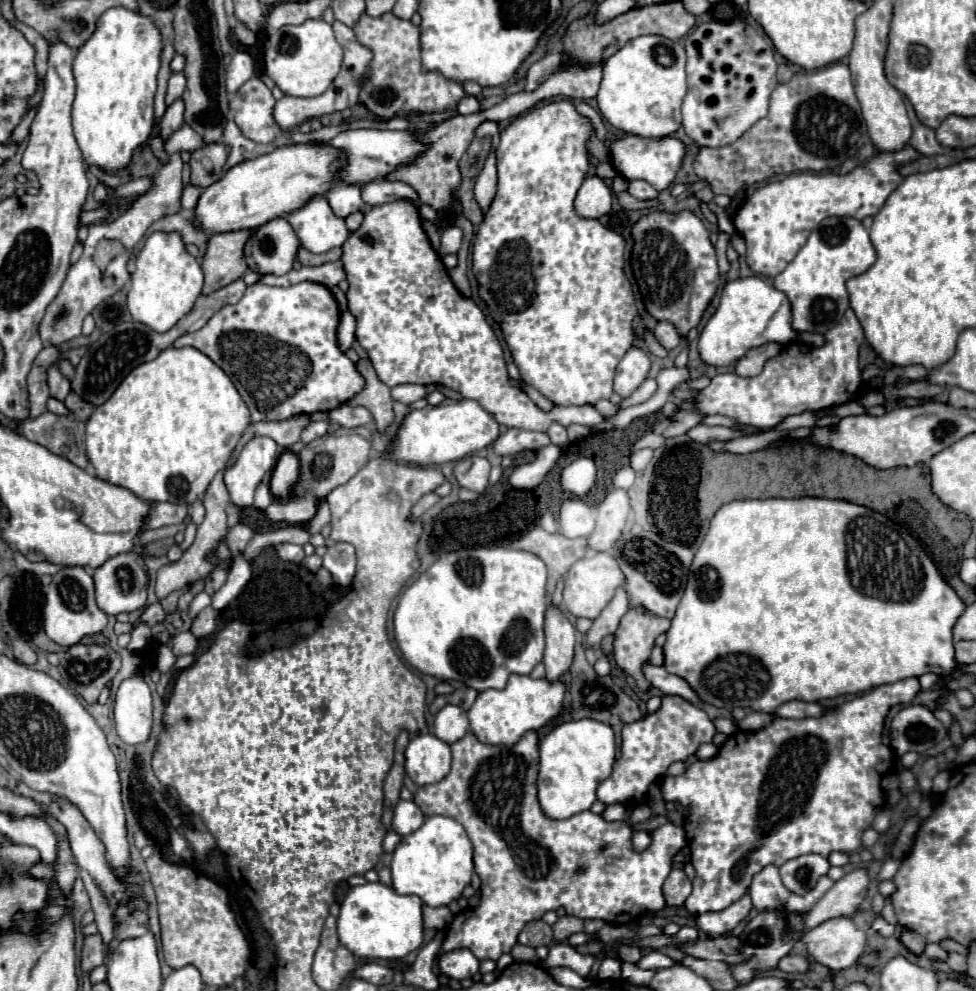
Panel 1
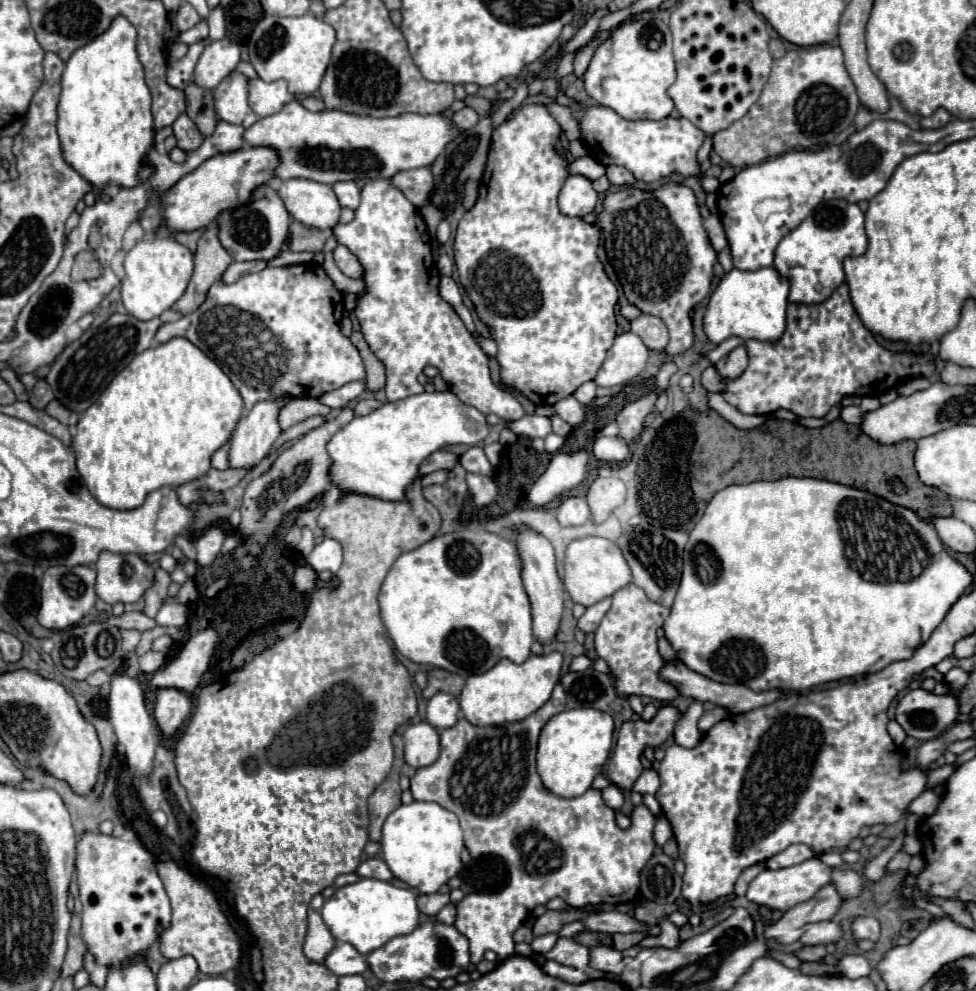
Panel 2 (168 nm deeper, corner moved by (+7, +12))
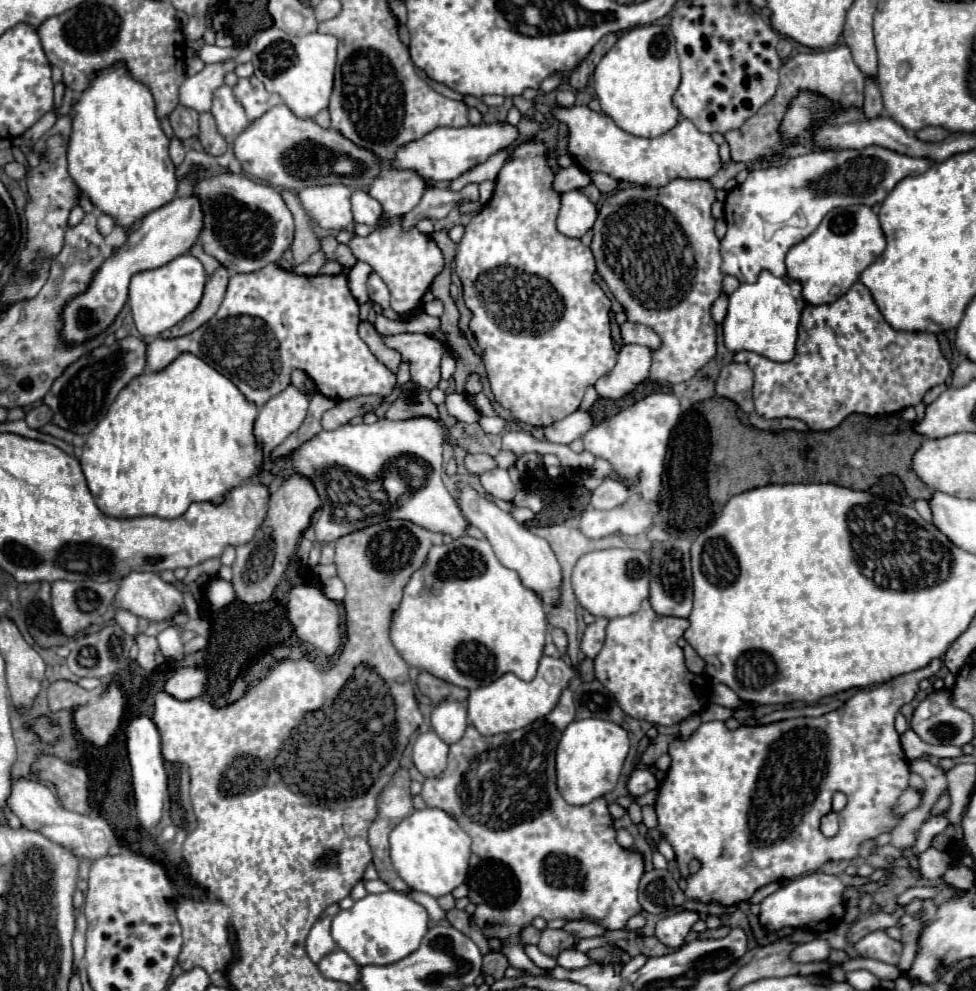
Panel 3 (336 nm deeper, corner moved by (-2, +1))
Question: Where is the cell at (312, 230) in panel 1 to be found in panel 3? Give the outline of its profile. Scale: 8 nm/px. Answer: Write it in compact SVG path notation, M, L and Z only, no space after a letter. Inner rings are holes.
M342 185L306 187L298 193L306 215L322 229L330 231L342 231L352 227L354 221L350 211L350 195L352 191Z

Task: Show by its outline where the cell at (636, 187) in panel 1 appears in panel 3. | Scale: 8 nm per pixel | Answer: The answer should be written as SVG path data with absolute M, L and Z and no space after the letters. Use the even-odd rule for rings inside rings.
M590 173L592 183L604 193L604 195L612 195L618 189L618 181L610 179L610 175L602 175L602 173Z

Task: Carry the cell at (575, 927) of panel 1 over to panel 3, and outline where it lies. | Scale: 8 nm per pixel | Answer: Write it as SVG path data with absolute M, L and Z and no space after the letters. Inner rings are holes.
M544 929L540 943L538 943L538 949L546 955L556 957L560 951L570 949L572 945L574 945L574 935L570 935L568 931L564 931L564 929Z

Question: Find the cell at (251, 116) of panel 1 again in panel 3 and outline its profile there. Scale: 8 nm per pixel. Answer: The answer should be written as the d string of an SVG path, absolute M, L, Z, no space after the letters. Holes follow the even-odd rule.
M222 85L214 93L210 113L216 119L218 131L228 139L234 139L234 135L238 135L238 131L244 131L250 125L250 121L246 119L246 113L242 111L242 103L238 103L238 99L234 99L234 91L228 85Z

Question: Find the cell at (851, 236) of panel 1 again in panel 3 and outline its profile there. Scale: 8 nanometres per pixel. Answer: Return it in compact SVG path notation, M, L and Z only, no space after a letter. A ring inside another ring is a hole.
M854 205L854 207L844 207L844 209L834 209L830 211L820 227L806 237L802 243L794 245L788 255L786 255L786 269L788 269L788 277L798 281L802 285L802 297L808 305L822 305L822 303L834 303L834 299L838 299L838 295L844 295L860 277L860 273L864 269L868 269L882 253L886 247L886 239L884 233L880 229L878 217L870 207L864 205Z

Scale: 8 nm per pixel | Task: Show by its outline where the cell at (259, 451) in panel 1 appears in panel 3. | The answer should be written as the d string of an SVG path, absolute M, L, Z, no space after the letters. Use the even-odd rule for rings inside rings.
M290 385L272 397L264 407L260 407L254 421L254 437L264 453L276 449L302 425L308 413L308 401L310 399L306 395Z

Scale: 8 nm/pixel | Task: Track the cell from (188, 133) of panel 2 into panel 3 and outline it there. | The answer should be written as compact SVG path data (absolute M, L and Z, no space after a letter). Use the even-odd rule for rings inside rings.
M178 105L170 115L170 123L180 141L198 137L198 113L194 109Z

